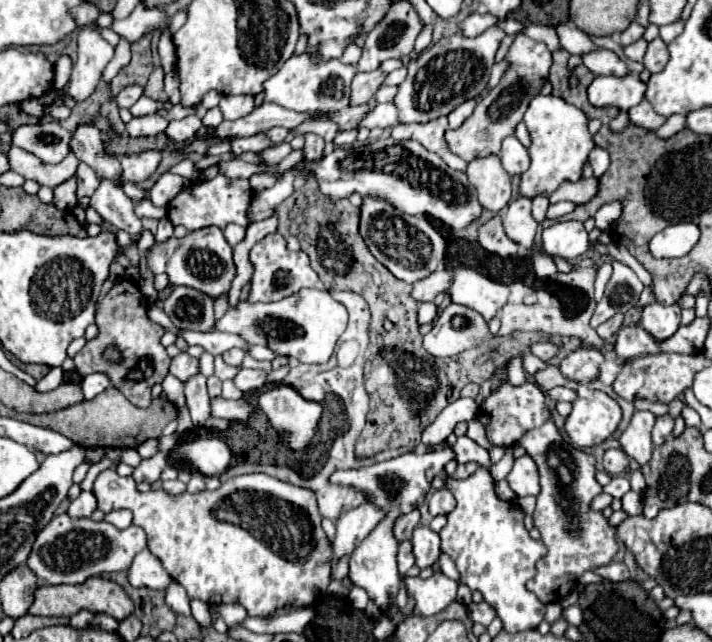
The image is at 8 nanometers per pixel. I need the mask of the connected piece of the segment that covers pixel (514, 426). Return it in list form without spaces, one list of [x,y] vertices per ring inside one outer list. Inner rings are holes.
[[[527,382],[523,386],[511,386],[511,384],[501,384],[499,390],[495,390],[479,408],[477,418],[481,420],[481,424],[487,430],[487,438],[491,444],[495,446],[513,446],[517,444],[517,440],[531,428],[541,426],[545,420],[551,418],[551,410],[545,404],[545,394],[541,392],[541,388],[537,388],[537,384]]]

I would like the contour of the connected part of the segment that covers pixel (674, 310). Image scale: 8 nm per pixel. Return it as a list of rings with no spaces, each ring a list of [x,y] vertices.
[[[651,302],[641,312],[641,326],[657,342],[663,342],[671,338],[681,326],[681,306],[679,304],[661,306],[657,302]]]

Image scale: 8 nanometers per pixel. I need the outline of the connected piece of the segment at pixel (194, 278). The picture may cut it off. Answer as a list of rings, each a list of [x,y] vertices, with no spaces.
[[[207,226],[195,232],[189,232],[185,238],[171,238],[163,244],[155,244],[149,252],[149,266],[155,274],[165,272],[173,286],[189,286],[211,298],[219,298],[231,290],[235,278],[233,248],[225,240],[223,232],[217,226]]]

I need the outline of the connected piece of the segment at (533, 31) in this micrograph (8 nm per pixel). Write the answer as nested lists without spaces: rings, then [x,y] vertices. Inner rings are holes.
[[[525,24],[523,34],[527,34],[529,38],[533,38],[535,42],[543,42],[551,52],[555,50],[561,50],[561,44],[559,44],[559,36],[555,32],[555,28],[549,28],[549,26],[539,26],[539,24]]]

